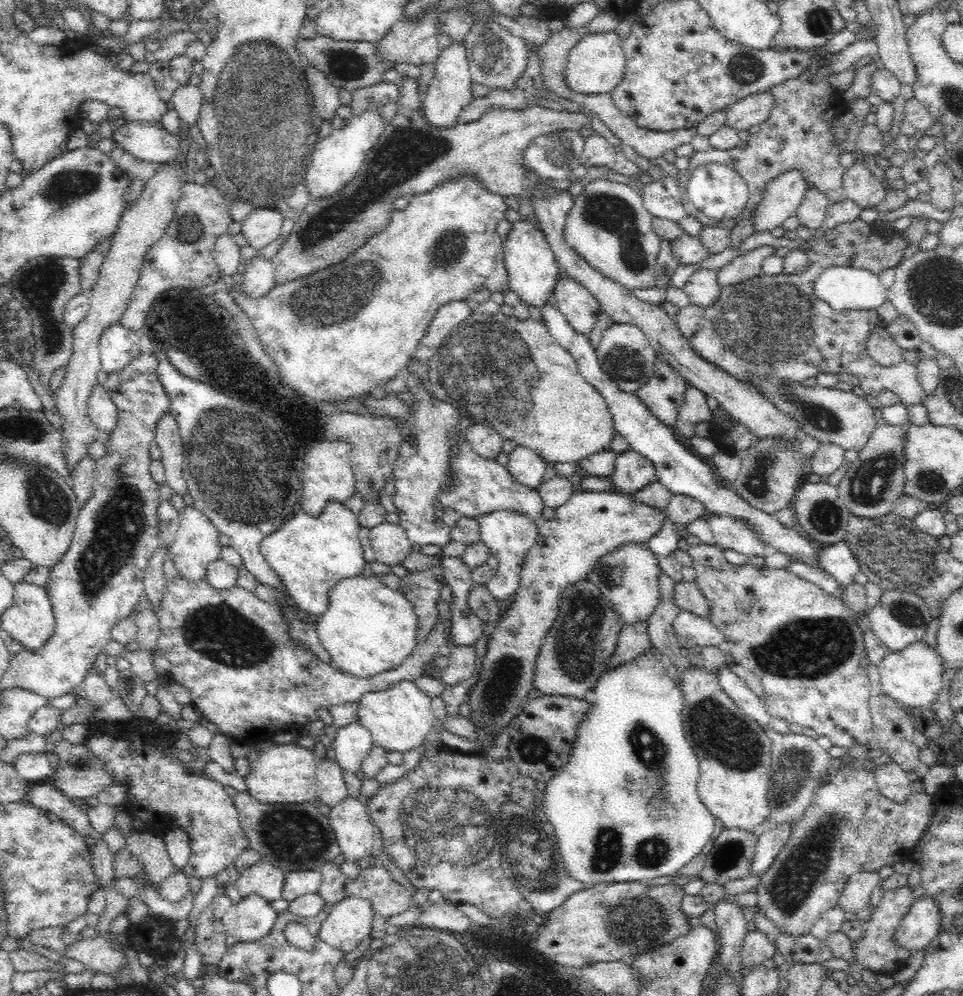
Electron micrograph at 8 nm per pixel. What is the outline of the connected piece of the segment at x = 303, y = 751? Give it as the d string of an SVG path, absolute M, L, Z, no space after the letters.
M274 744L268 750L260 751L250 763L250 772L244 777L247 792L260 804L306 803L317 798L315 768L317 759L308 748L292 744Z

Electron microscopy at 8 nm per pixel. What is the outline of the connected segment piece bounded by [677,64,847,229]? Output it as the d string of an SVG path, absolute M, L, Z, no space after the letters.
M820 64L820 68L808 67L796 78L767 88L766 91L772 93L774 97L775 106L772 107L770 116L759 125L760 131L750 137L747 145L738 145L732 150L714 148L710 152L696 151L694 156L689 158L688 167L677 172L686 216L695 218L703 228L709 227L708 224L714 222L691 205L685 189L690 173L700 164L709 162L722 163L736 169L748 185L750 200L742 214L732 220L715 221L716 224L732 224L732 229L751 218L754 207L763 195L763 188L771 180L790 170L799 170L804 180L823 192L830 203L847 198L842 181L844 168L838 163L838 145L836 145L835 134L831 130L834 121L838 118L840 106L836 104L836 90L828 83L828 77L819 74L822 68L825 68L824 64Z

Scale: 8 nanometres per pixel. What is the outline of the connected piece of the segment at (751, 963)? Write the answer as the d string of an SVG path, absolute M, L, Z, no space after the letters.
M751 927L744 937L742 952L740 952L740 975L742 978L757 967L762 967L764 961L771 960L774 954L774 947L768 943L765 933Z

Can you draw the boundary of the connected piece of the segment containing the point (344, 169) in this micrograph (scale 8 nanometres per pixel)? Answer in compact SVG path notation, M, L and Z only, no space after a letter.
M370 105L345 120L342 128L334 131L326 138L320 139L310 156L302 182L309 188L316 199L335 195L346 183L350 182L360 170L376 141L385 132L386 122L382 115L382 105Z

